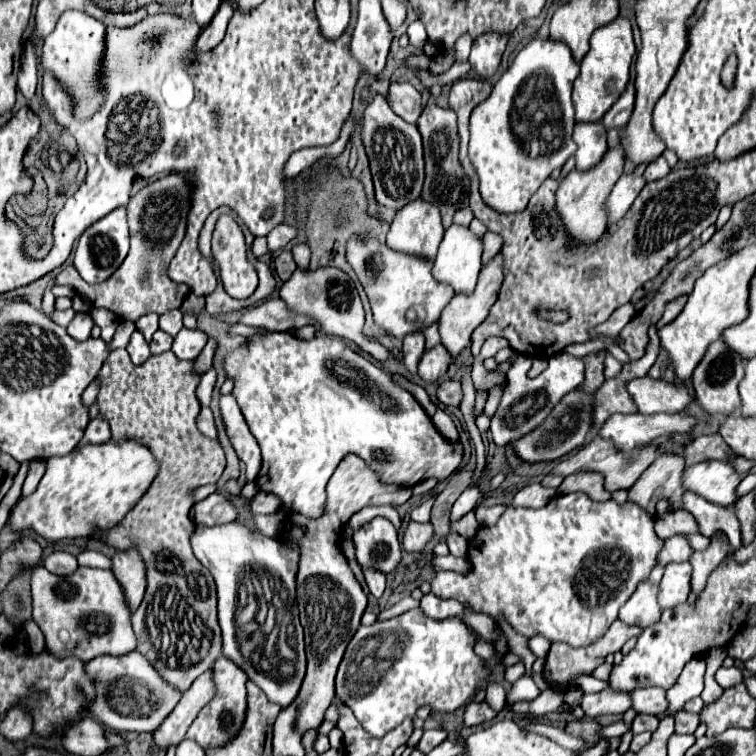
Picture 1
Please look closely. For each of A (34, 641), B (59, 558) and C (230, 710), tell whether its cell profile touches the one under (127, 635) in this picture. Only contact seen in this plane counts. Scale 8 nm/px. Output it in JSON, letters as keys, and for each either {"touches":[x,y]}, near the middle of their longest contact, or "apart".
{"A":{"touches":[42,632]},"B":{"touches":[56,573]},"C":"apart"}

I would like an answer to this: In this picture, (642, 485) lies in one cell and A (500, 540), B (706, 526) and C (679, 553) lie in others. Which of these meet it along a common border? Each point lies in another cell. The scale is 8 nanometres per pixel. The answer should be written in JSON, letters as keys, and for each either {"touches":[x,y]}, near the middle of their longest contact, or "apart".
{"A":{"touches":[642,506]},"B":{"touches":[680,499]},"C":"apart"}

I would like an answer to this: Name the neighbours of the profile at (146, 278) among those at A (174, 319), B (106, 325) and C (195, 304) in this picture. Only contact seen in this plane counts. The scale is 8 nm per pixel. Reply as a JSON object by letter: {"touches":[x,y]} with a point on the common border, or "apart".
{"A":{"touches":[169,310]},"B":{"touches":[107,309]},"C":{"touches":[183,300]}}

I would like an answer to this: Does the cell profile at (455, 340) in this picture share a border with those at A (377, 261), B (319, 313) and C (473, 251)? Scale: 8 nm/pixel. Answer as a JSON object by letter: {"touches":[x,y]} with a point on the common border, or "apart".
{"A":{"touches":[445,307]},"B":"apart","C":{"touches":[474,287]}}

